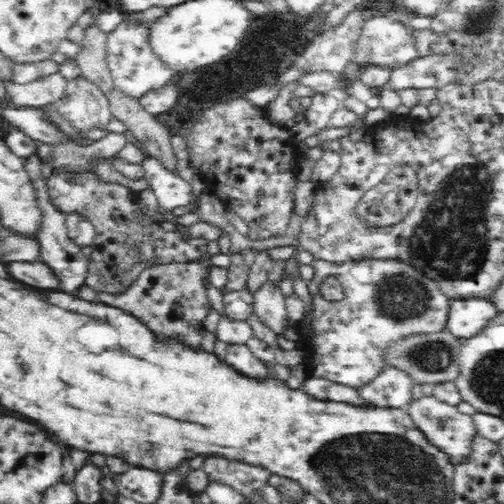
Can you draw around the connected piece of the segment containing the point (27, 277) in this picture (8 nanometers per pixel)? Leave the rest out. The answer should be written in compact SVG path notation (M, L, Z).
M13 261L5 264L6 271L14 280L36 289L58 290L57 277L40 262Z

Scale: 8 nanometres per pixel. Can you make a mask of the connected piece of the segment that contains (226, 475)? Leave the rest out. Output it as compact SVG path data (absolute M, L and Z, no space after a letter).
M212 454L203 463L203 469L212 480L219 480L233 486L243 495L259 490L267 483L269 470L243 460L228 460L224 456Z

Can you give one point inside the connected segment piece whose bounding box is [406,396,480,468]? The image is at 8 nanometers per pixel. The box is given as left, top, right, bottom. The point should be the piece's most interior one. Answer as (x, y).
(454, 433)

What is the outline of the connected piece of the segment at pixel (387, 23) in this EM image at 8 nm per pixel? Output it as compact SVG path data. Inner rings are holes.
M406 13L396 20L392 16L386 16L377 14L368 20L365 20L364 26L362 26L359 41L357 42L357 49L355 52L355 60L353 65L350 66L350 70L346 72L350 81L358 79L358 70L354 69L354 66L358 63L366 65L368 62L374 62L376 64L382 64L386 71L392 67L402 66L411 60L419 57L419 50L417 47L418 36L416 30L410 30L404 21L406 22L409 17L415 15L415 13Z

